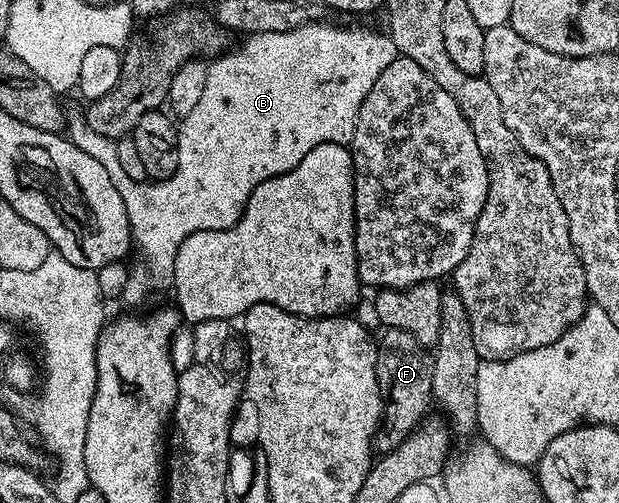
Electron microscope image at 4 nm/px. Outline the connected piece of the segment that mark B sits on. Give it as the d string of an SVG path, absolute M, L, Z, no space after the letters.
M320 21L318 23L310 23L309 25L301 25L297 29L289 29L285 33L257 33L256 35L249 35L242 40L244 43L236 51L231 49L218 57L212 58L207 63L205 90L197 101L197 106L187 115L182 116L181 122L178 124L179 164L169 179L156 179L144 182L131 180L125 175L117 159L116 140L109 137L101 137L101 133L89 129L86 122L83 121L73 124L71 131L69 127L71 142L77 145L77 149L89 153L89 157L93 157L97 161L101 161L101 165L105 165L105 169L109 173L113 185L117 185L117 193L121 193L121 201L125 201L125 213L129 217L129 225L131 226L131 242L137 255L139 251L144 265L147 266L147 287L149 290L163 291L171 287L173 261L177 257L177 249L181 245L181 241L185 241L185 237L189 237L198 231L224 231L225 229L229 229L242 217L253 189L257 189L257 185L261 185L281 173L289 173L289 169L293 169L298 165L301 157L305 157L305 153L309 153L309 149L317 149L317 145L321 145L322 143L350 144L355 132L355 126L357 125L359 110L369 93L369 89L373 89L373 81L377 81L377 77L381 77L381 73L385 73L388 65L396 59L397 52L390 34L382 33L383 35L378 35L377 32L366 31L363 27L334 27L333 24L327 22Z

